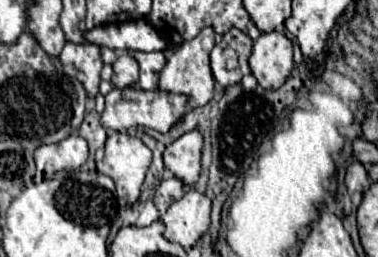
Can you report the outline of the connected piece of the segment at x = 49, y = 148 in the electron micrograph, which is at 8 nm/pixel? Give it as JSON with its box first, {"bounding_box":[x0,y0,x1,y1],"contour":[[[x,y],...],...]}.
{"bounding_box":[34,133,88,179],"contour":[[[76,133],[54,145],[40,145],[34,151],[36,173],[44,179],[52,179],[56,171],[80,169],[86,163],[86,159],[88,159],[86,139]]]}

